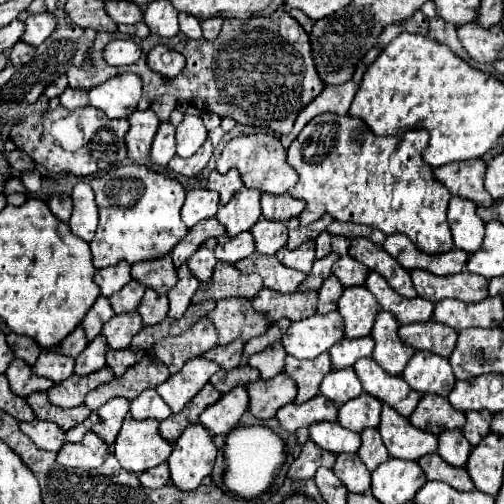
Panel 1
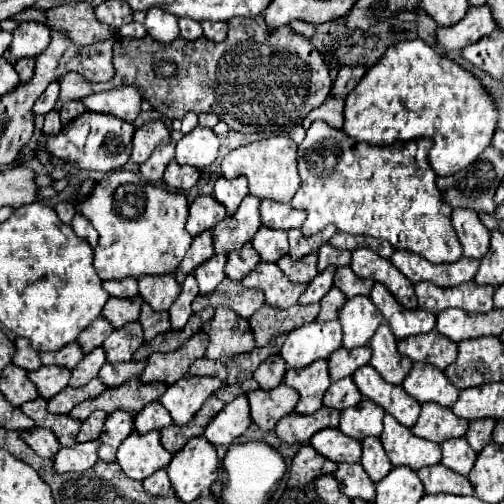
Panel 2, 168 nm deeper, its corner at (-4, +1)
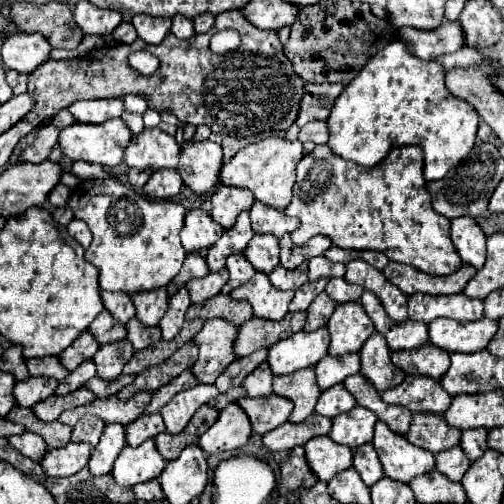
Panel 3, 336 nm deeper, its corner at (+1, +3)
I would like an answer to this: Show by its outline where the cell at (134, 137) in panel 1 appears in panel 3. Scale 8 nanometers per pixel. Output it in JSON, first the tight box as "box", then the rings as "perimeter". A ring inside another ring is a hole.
{"box":[125,126,179,168],"perimeter":[[[159,126],[143,128],[143,132],[135,134],[125,148],[125,164],[129,168],[177,168],[177,156],[179,156],[179,144],[173,136],[163,132]]]}

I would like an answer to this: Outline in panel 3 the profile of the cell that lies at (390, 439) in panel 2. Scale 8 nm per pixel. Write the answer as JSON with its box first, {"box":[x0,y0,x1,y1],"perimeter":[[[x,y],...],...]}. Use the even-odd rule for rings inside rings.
{"box":[373,420,435,482],"perimeter":[[[383,420],[375,424],[373,446],[379,454],[385,476],[393,480],[409,482],[411,478],[435,468],[435,456],[431,452],[411,446],[403,434],[391,432]]]}

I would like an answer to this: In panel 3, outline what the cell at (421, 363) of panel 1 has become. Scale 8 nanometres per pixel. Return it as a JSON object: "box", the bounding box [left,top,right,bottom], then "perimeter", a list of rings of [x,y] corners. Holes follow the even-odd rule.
{"box":[381,376,451,414],"perimeter":[[[407,376],[399,386],[383,392],[381,398],[387,404],[407,406],[411,412],[443,414],[451,404],[451,396],[429,376]]]}

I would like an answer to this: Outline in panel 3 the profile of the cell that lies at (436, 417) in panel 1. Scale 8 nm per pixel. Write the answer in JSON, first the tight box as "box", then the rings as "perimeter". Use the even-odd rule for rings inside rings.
{"box":[405,412,461,454],"perimeter":[[[419,412],[419,414],[413,414],[411,428],[405,436],[411,444],[425,448],[433,454],[439,454],[459,444],[461,430],[445,424],[445,418],[435,412]]]}

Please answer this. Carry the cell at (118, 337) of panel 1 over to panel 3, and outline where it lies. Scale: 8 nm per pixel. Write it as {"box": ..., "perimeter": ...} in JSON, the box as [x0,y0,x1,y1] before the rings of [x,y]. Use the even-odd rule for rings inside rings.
{"box":[93,338,135,380],"perimeter":[[[127,338],[99,346],[97,354],[93,356],[93,362],[97,364],[97,376],[107,378],[107,380],[115,380],[123,372],[125,362],[133,354],[135,354],[133,344]]]}

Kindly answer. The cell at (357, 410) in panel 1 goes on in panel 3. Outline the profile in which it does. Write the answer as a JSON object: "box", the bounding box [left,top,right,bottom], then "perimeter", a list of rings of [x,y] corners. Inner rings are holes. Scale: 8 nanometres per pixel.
{"box":[329,406,377,448],"perimeter":[[[355,406],[355,408],[351,408],[351,412],[343,412],[333,418],[333,428],[331,428],[329,436],[339,444],[357,448],[371,440],[375,422],[377,422],[375,412]]]}

